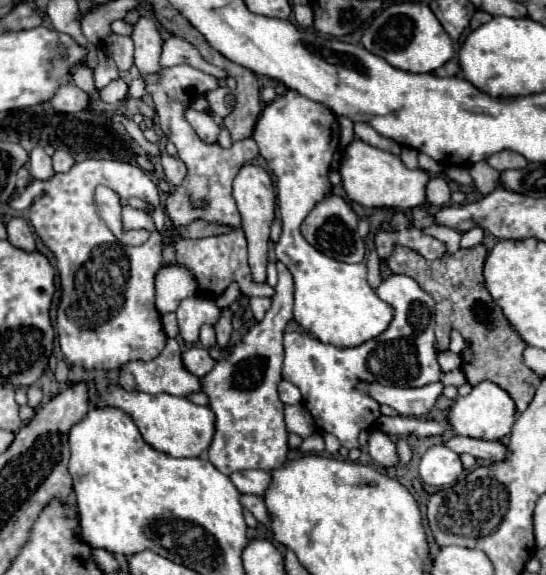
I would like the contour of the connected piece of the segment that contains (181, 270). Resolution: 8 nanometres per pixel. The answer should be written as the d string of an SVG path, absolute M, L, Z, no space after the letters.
M164 265L156 273L156 307L160 313L176 311L178 303L198 293L198 283L192 271L184 265Z

